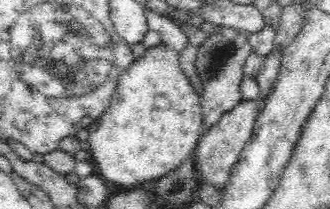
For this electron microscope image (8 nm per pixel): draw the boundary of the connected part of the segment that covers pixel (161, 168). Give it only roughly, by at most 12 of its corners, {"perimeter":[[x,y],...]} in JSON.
{"perimeter":[[147,48],[87,142],[124,188],[178,168],[203,134],[177,50]]}

